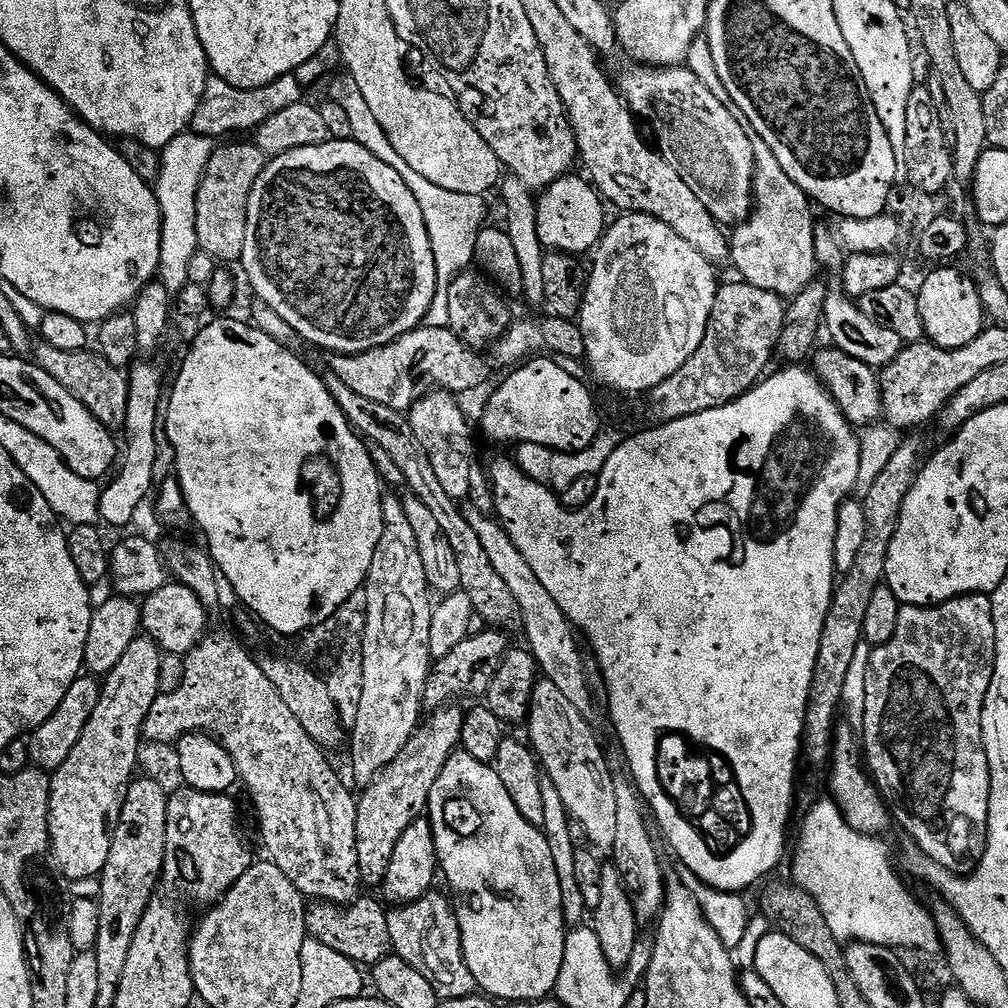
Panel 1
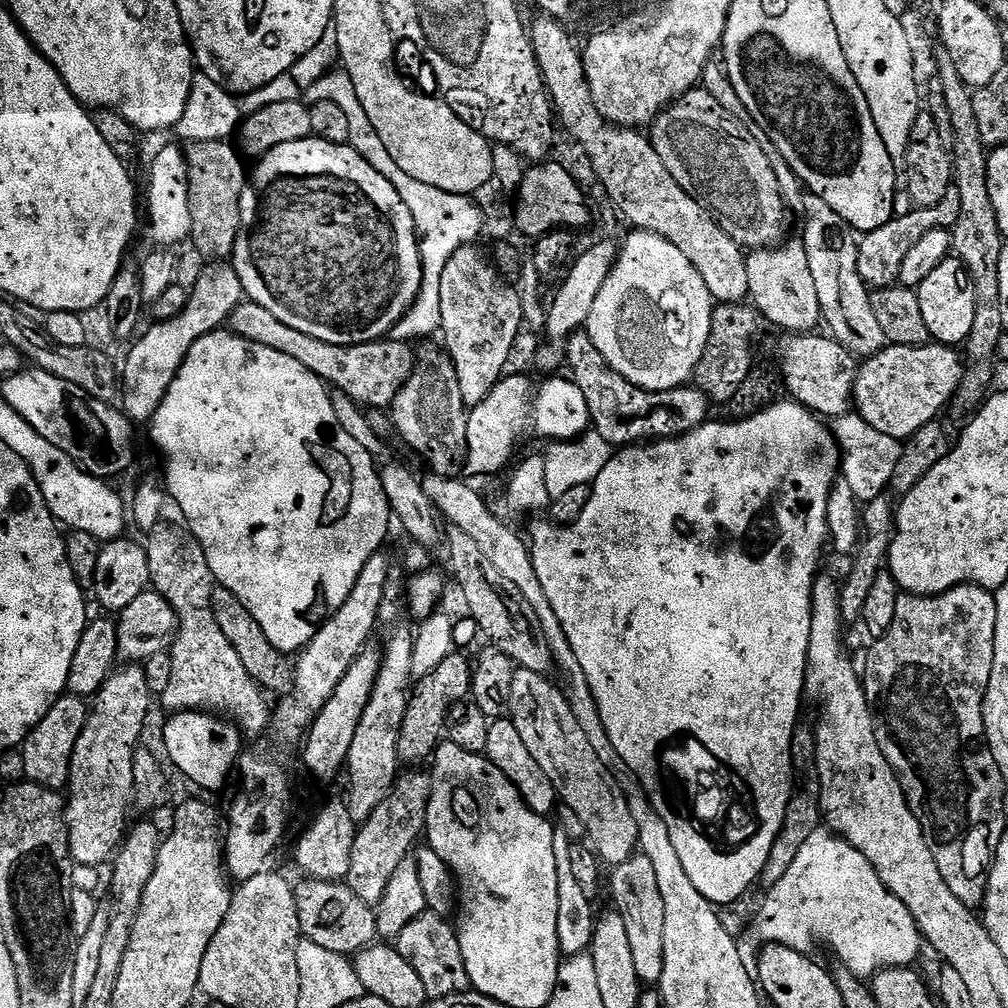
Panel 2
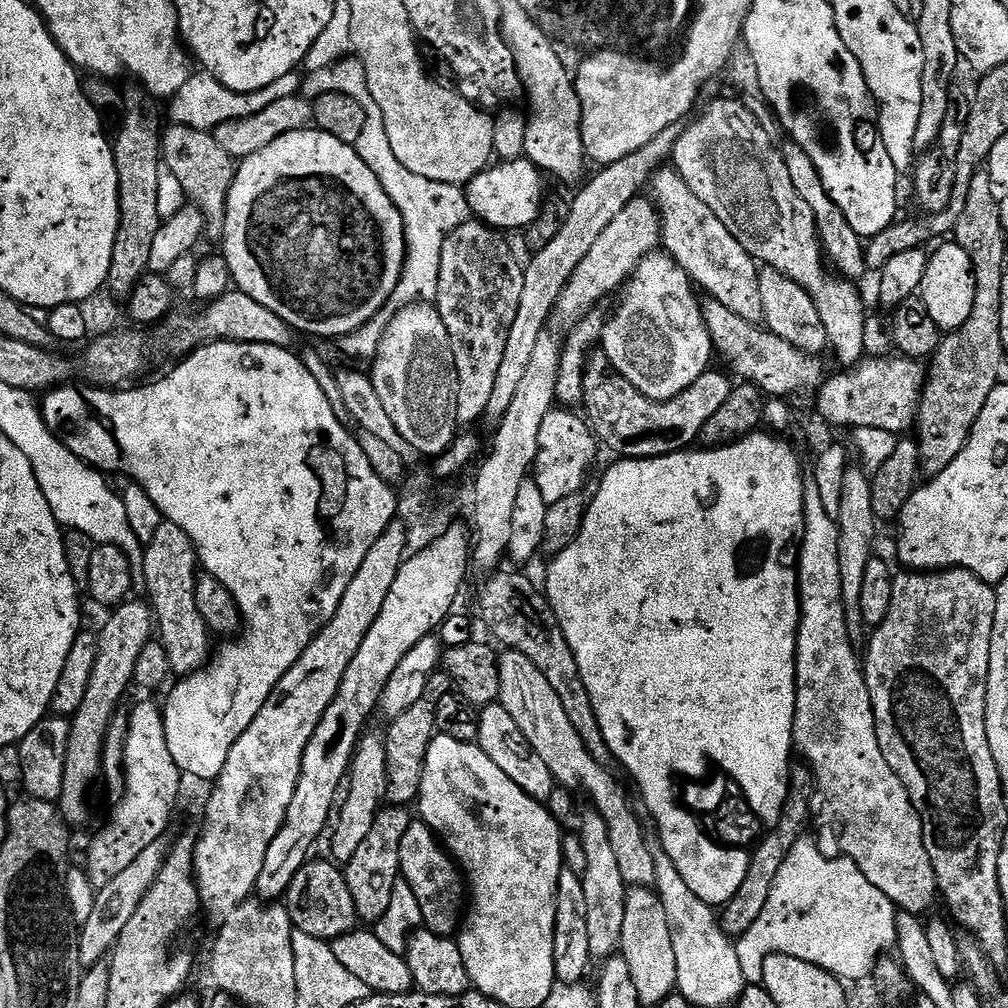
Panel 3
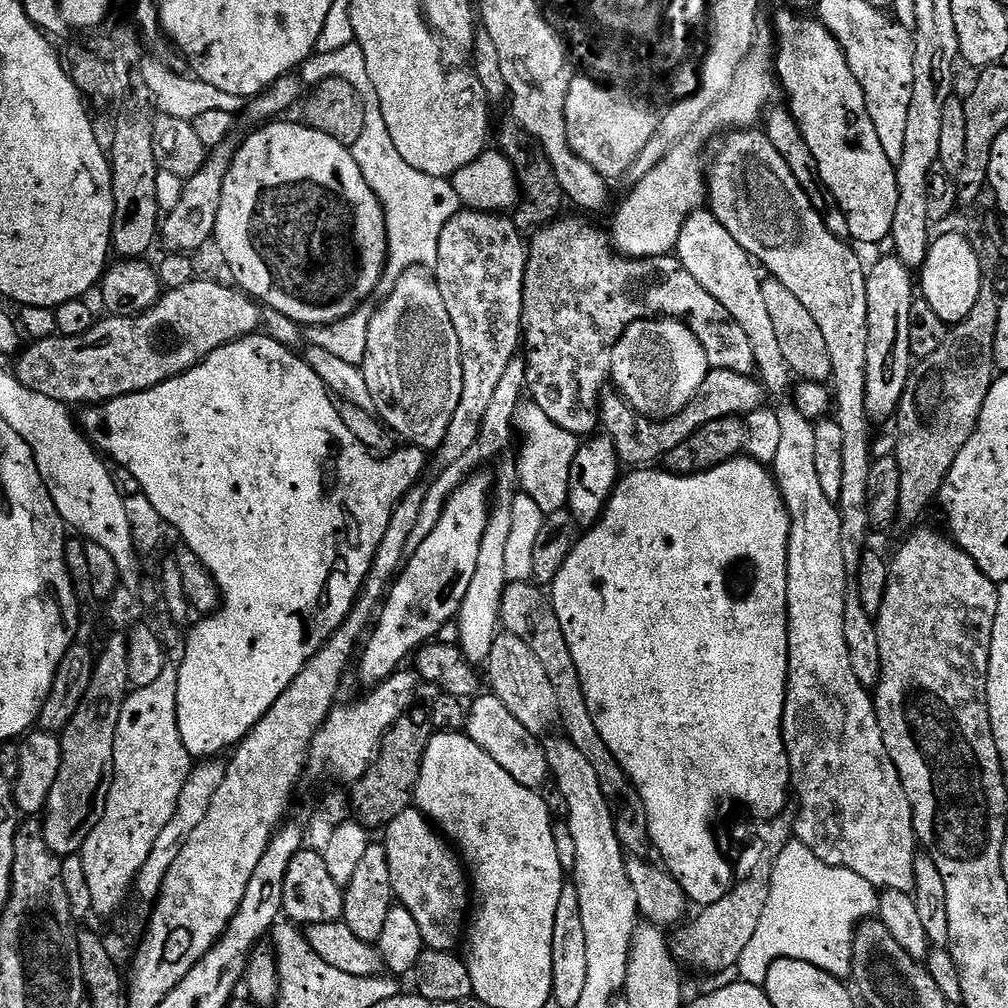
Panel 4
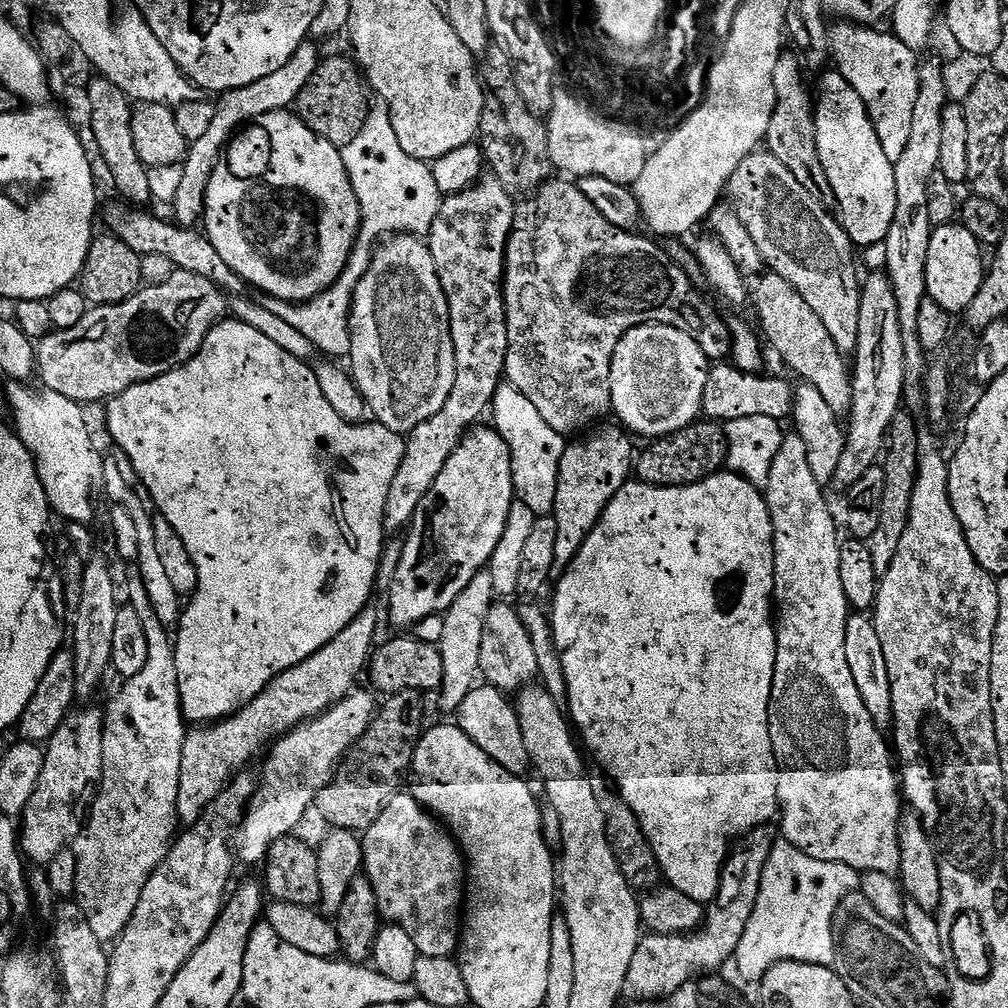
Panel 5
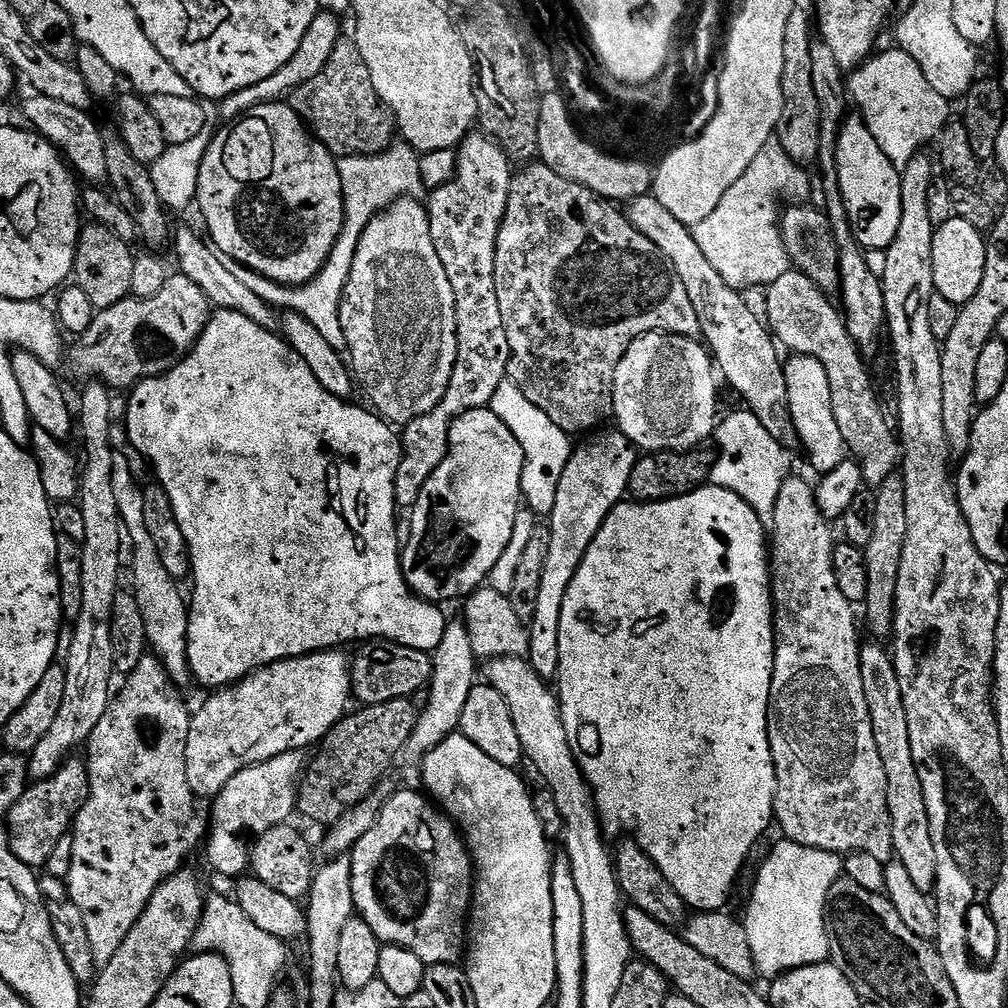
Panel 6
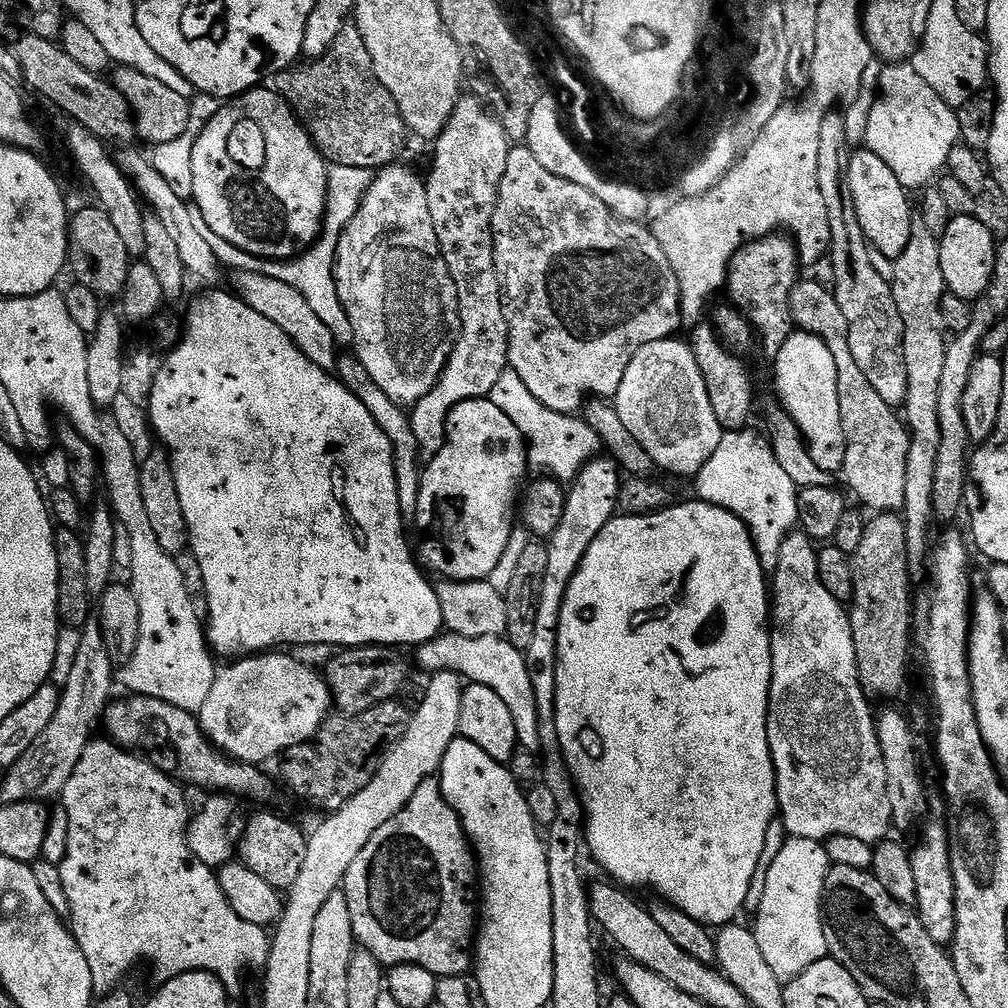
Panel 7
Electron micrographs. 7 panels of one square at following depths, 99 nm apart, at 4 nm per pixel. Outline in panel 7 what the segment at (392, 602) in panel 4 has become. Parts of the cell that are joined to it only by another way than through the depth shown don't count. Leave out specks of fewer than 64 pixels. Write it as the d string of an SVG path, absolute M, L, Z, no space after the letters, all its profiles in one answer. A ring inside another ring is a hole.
M491 398L467 400L458 406L454 406L454 410L449 414L446 422L446 442L442 446L442 450L438 450L438 454L427 461L420 477L420 493L418 494L418 506L414 517L416 528L420 531L419 563L429 573L437 572L437 577L446 580L487 580L488 575L494 570L494 566L498 566L498 558L502 558L502 550L506 550L506 542L510 542L510 534L514 527L512 496L517 495L516 497L519 497L521 495L522 484L520 488L520 479L527 472L530 472L530 465L528 462L528 445L525 438L518 430L518 426L514 426L514 422L510 422L510 418L506 418L506 414L502 414L502 410L498 410L498 406L494 406Z

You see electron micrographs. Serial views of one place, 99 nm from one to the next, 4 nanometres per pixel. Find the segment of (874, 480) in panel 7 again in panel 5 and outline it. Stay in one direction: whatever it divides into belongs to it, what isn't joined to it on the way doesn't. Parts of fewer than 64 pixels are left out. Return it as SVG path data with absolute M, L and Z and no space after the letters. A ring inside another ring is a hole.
M769 271L767 275L759 277L760 285L757 288L755 285L754 300L760 303L760 316L777 354L784 359L790 371L801 376L801 381L815 384L822 398L826 398L837 414L851 413L854 376L849 361L848 364L844 361L847 360L845 353L840 352L834 338L830 336L830 330L826 330L822 318L818 318L806 298L802 298L802 294L776 272Z

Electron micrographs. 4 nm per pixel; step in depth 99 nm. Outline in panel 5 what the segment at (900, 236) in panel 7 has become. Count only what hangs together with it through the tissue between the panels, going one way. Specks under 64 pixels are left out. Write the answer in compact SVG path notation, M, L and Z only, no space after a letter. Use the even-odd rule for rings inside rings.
M832 70L828 74L824 80L824 93L821 96L819 93L815 101L820 157L836 195L839 219L852 243L863 250L885 243L892 229L898 206L896 166L886 158L878 130L874 130L872 116L862 98L858 98L858 90L851 88L839 71Z

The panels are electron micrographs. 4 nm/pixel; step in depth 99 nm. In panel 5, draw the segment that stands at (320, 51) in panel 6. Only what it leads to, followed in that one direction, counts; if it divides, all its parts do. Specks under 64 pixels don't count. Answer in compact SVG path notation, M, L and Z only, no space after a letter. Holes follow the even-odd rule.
M312 42L304 44L294 54L294 58L290 58L290 62L286 62L286 66L282 66L282 70L276 70L264 82L256 82L233 92L223 93L221 100L224 101L216 104L214 126L210 126L210 131L205 137L194 141L186 157L182 190L178 192L174 205L176 224L196 226L201 223L202 217L205 215L206 193L209 191L209 184L213 180L213 176L218 171L216 163L219 160L221 163L228 145L232 143L237 133L252 121L257 120L259 116L266 116L271 112L282 112L295 105L302 90L306 90L310 78L314 78L314 70L318 70L322 59L322 53L315 48L314 44Z

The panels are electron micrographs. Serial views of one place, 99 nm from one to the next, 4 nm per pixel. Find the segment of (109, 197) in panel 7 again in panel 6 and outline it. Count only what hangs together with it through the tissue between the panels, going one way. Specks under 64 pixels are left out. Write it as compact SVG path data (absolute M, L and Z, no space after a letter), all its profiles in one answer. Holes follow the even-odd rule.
M28 94L24 100L24 116L29 120L27 123L46 137L55 148L60 149L65 161L74 169L75 175L80 178L85 176L84 180L88 182L104 182L108 179L104 149L106 136L105 133L100 133L92 114L91 111L69 106L66 102L58 102L45 96Z

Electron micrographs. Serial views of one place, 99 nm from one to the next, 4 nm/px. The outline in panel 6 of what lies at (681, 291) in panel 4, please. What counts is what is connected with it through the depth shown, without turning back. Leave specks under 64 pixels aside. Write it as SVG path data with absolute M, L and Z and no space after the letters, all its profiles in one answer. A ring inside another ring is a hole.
M529 162L513 175L506 214L498 232L496 293L512 351L507 379L515 382L550 422L569 434L591 433L613 415L614 374L635 340L651 332L700 336L698 314L690 306L682 278L674 274L662 250L616 208L615 203L578 182L562 178L542 162Z

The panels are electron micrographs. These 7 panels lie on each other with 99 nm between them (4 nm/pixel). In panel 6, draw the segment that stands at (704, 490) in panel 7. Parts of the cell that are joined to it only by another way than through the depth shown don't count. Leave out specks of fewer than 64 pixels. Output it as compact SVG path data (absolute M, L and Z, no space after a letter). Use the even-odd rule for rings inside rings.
M747 410L732 412L725 420L723 417L717 423L714 433L715 444L718 455L712 462L711 483L717 488L725 488L738 494L738 498L748 503L761 520L771 521L782 486L790 475L789 449L781 446L778 438L774 438L774 434L770 434L770 430L766 430L766 426L758 422L755 414Z

